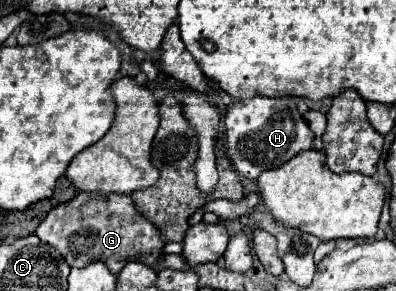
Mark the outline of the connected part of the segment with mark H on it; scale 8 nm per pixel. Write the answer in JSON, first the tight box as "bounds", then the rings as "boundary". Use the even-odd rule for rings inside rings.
{"bounds":[226,96,314,180],"boundary":[[[256,96],[246,102],[236,102],[226,108],[226,130],[228,130],[228,156],[234,168],[254,180],[260,172],[278,168],[298,152],[310,150],[314,132],[300,116],[294,100],[290,98],[264,98]]]}

